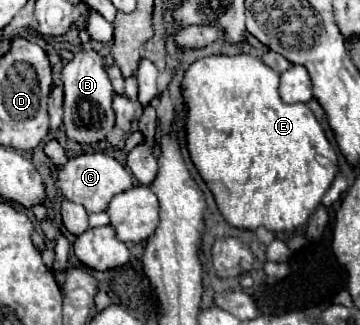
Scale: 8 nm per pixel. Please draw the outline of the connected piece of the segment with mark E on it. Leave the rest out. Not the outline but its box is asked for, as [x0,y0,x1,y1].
[182,54,338,232]

